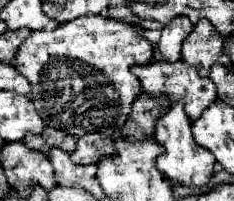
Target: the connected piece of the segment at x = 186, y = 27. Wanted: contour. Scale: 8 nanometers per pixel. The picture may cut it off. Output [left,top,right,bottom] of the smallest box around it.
[158,16,192,62]

